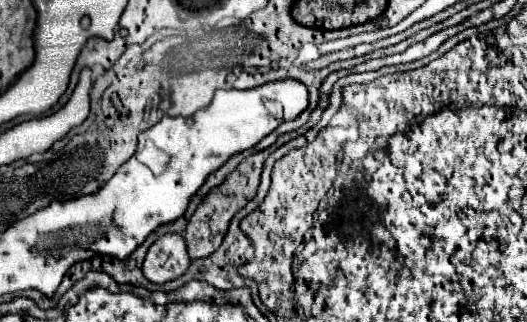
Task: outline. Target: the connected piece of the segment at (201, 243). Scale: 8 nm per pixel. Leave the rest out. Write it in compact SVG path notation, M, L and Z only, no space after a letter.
M282 134L270 148L260 150L260 152L254 152L252 156L244 158L244 160L236 166L236 170L232 170L232 172L226 176L226 180L224 180L220 186L212 188L212 190L206 194L206 198L204 198L202 204L196 208L194 216L192 216L190 222L188 222L188 228L186 228L186 232L184 232L186 246L188 246L188 254L190 254L192 260L210 256L210 254L222 244L222 240L224 240L224 236L226 236L226 230L228 230L228 224L230 224L230 220L234 218L234 214L236 214L240 208L244 208L246 202L250 202L250 200L256 196L264 160L268 158L270 152L274 152L278 146L282 146L284 142L288 142L292 136L294 136L294 134Z

